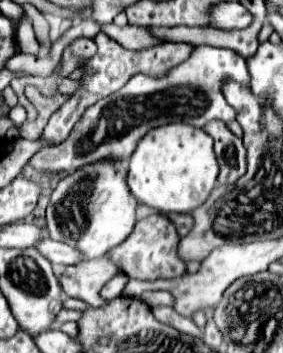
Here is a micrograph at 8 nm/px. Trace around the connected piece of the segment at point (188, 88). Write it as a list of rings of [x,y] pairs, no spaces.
[[[196,45],[192,55],[172,67],[168,75],[160,79],[152,79],[150,75],[134,75],[120,91],[88,107],[64,143],[40,149],[36,155],[32,155],[30,165],[42,173],[70,173],[86,163],[94,163],[104,157],[122,161],[128,159],[136,149],[136,143],[150,129],[156,129],[160,125],[180,121],[194,127],[204,127],[212,119],[230,123],[236,119],[236,109],[226,103],[224,93],[220,91],[224,79],[232,79],[244,87],[250,87],[246,61],[232,49]]]

